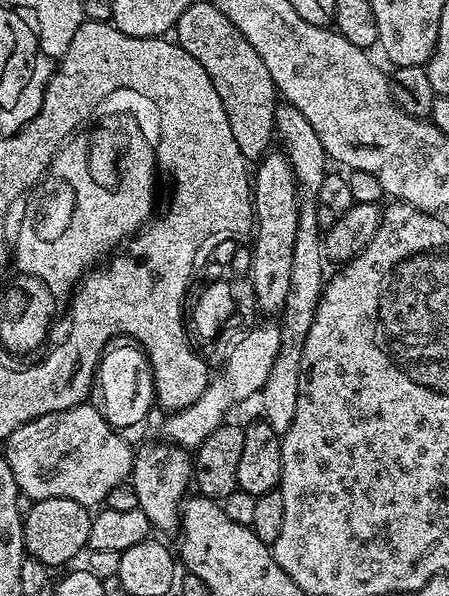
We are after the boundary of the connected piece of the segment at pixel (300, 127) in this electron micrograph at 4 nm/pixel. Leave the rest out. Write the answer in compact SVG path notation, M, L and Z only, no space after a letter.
M285 104L275 107L274 129L277 141L279 143L282 141L281 153L289 160L294 181L298 183L298 189L301 191L298 199L296 244L292 252L292 284L288 288L288 300L280 315L278 351L272 364L272 372L268 372L268 380L262 389L246 398L244 409L254 414L250 416L257 416L269 424L281 436L292 424L292 416L296 416L304 340L308 340L308 328L312 328L318 301L322 299L322 287L328 281L328 269L326 270L328 262L322 253L324 234L316 220L316 196L320 184L324 184L324 176L328 173L328 159L324 152L324 144L320 144L320 136L316 136L312 124L304 120L304 115L297 108Z

